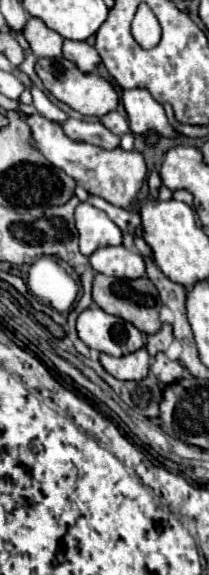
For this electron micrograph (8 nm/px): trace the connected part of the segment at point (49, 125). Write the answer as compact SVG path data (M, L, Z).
M40 114L28 116L26 122L32 128L32 138L34 138L36 146L40 148L40 152L52 166L64 170L68 176L72 176L76 180L78 186L82 186L86 192L90 192L94 196L108 200L112 206L128 208L132 204L132 200L136 198L136 194L146 178L146 164L144 164L142 154L138 154L136 150L132 150L132 152L126 152L122 148L104 150L100 146L72 142L56 122L46 120Z

